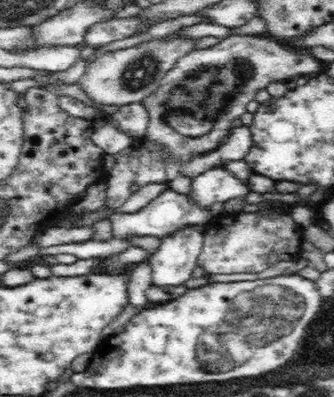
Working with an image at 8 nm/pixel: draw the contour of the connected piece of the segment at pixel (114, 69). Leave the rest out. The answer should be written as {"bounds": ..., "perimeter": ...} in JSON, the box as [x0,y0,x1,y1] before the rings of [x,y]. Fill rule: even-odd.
{"bounds":[76,38,196,107],"perimeter":[[[168,38],[165,41],[145,43],[136,48],[108,52],[89,64],[90,66],[76,82],[77,90],[95,105],[110,106],[114,104],[122,107],[142,103],[160,86],[162,78],[166,76],[168,70],[172,69],[175,60],[185,52],[194,49],[195,43],[196,40]]]}

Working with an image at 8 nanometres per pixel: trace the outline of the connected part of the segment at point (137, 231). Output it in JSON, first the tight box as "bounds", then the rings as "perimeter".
{"bounds":[109,189,216,240],"perimeter":[[[172,189],[163,192],[158,191],[152,202],[144,208],[132,214],[120,214],[118,212],[109,216],[112,224],[110,238],[112,240],[134,240],[134,238],[159,238],[164,240],[166,236],[174,236],[190,226],[200,226],[206,224],[212,217],[216,216],[211,210],[198,210],[192,206],[185,197],[185,194],[177,193]]]}

